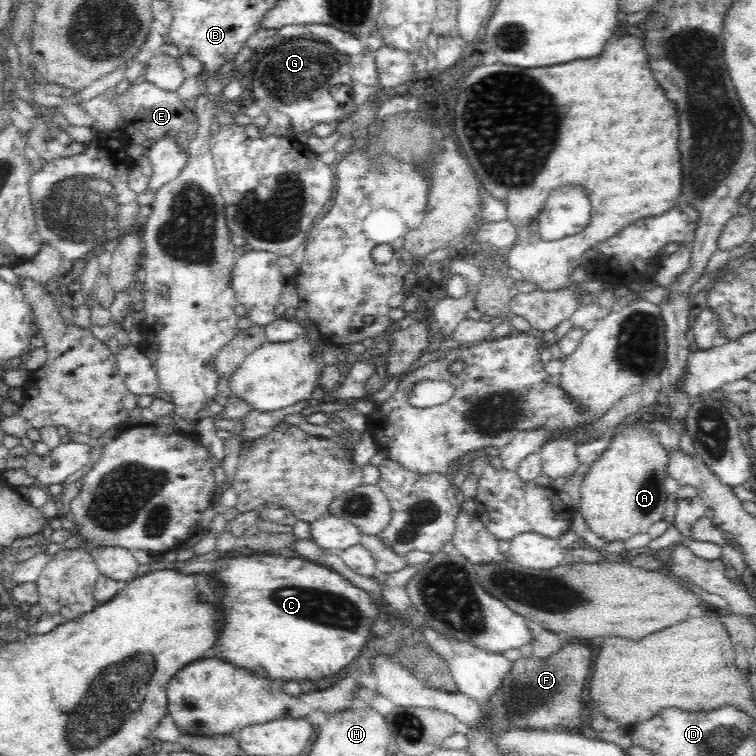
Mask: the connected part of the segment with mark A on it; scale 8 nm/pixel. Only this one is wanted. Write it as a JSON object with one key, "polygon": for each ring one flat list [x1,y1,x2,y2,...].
{"polygon":[[645,418,637,423,630,423,624,428,617,429,611,434,609,447,598,457,585,474,580,488,580,504,577,509,584,516,586,526,600,539,606,543,622,541,626,543,629,539,648,533,655,522,663,520,665,509,668,504,664,482,667,477,666,468,669,460,667,450,658,443,658,437,654,431,648,431,638,427,645,423]]}

